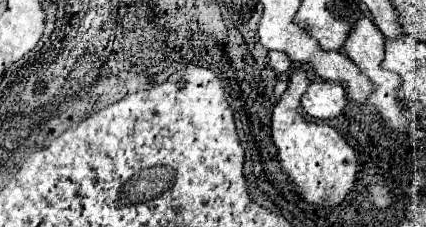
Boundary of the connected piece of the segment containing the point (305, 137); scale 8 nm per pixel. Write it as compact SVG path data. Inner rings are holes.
M294 70L288 90L284 92L282 100L276 104L272 114L272 142L276 146L276 156L282 166L282 172L294 184L292 190L306 202L318 208L340 206L352 190L354 176L356 176L356 154L352 146L332 128L332 126L318 126L304 120L298 114L302 92L306 92L310 80L304 70Z

